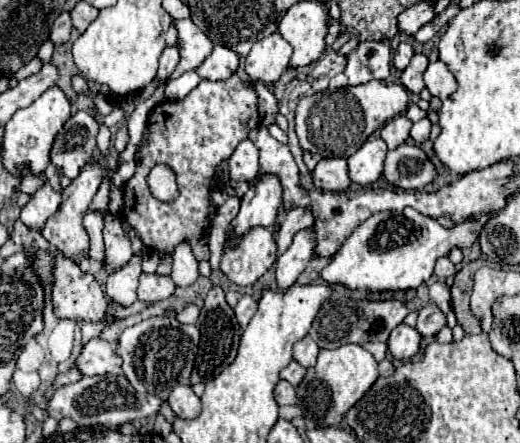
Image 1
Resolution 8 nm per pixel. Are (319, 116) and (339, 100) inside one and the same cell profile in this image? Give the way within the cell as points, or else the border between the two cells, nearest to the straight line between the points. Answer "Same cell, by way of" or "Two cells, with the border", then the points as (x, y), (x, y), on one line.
Same cell, by way of (337, 112)

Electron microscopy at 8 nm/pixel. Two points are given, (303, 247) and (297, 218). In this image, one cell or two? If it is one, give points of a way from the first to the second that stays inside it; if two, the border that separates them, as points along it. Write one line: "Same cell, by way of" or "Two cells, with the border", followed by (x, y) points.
Two cells, with the border (278, 255), (284, 254), (289, 249), (297, 232), (313, 229)

